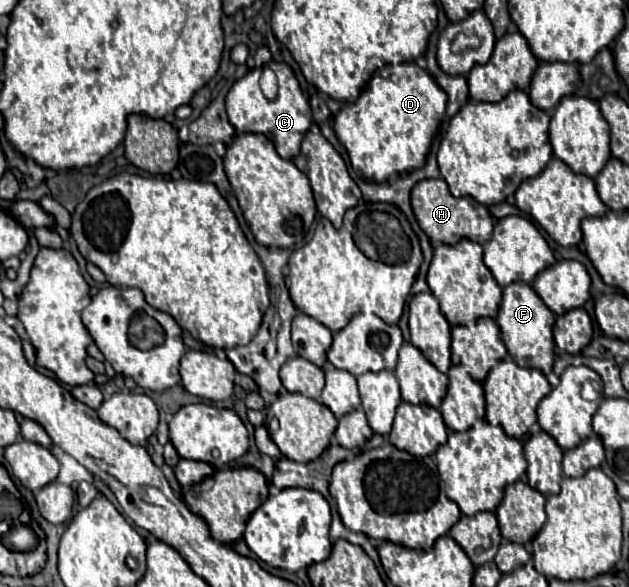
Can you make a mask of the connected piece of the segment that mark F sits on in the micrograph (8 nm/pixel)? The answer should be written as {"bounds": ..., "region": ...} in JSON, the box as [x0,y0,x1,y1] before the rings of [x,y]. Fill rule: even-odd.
{"bounds":[496,283,556,375],"region":[[[512,283],[504,287],[502,291],[502,303],[500,303],[500,315],[496,317],[496,323],[502,331],[504,345],[508,349],[508,355],[512,361],[520,367],[532,367],[542,371],[544,375],[552,373],[554,365],[554,337],[552,337],[552,327],[554,327],[556,317],[548,307],[542,303],[542,299],[532,291],[530,283]]]}

